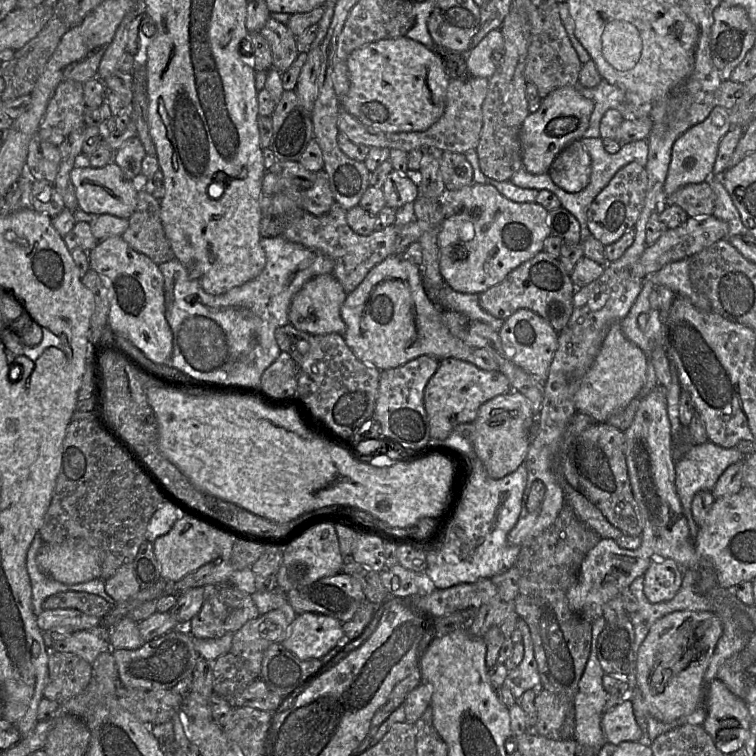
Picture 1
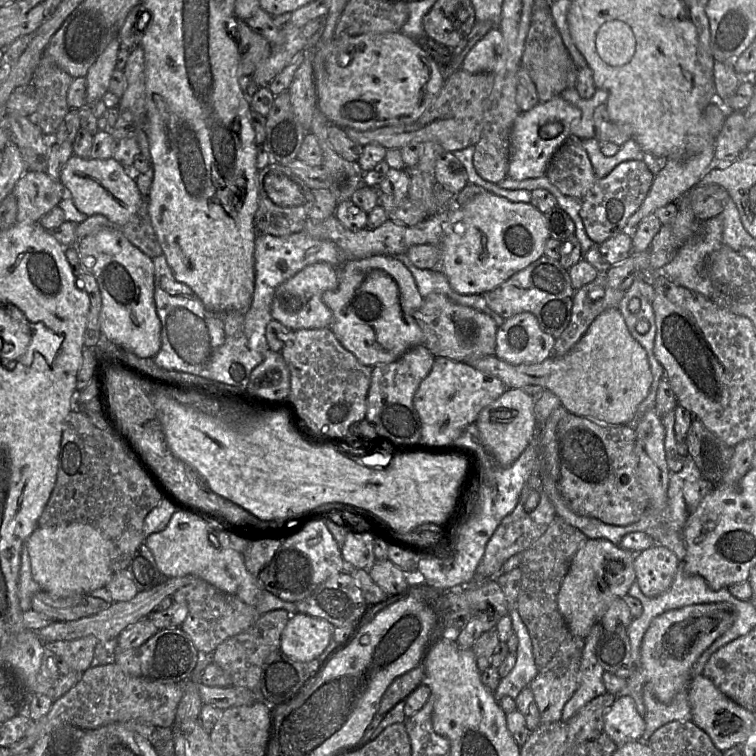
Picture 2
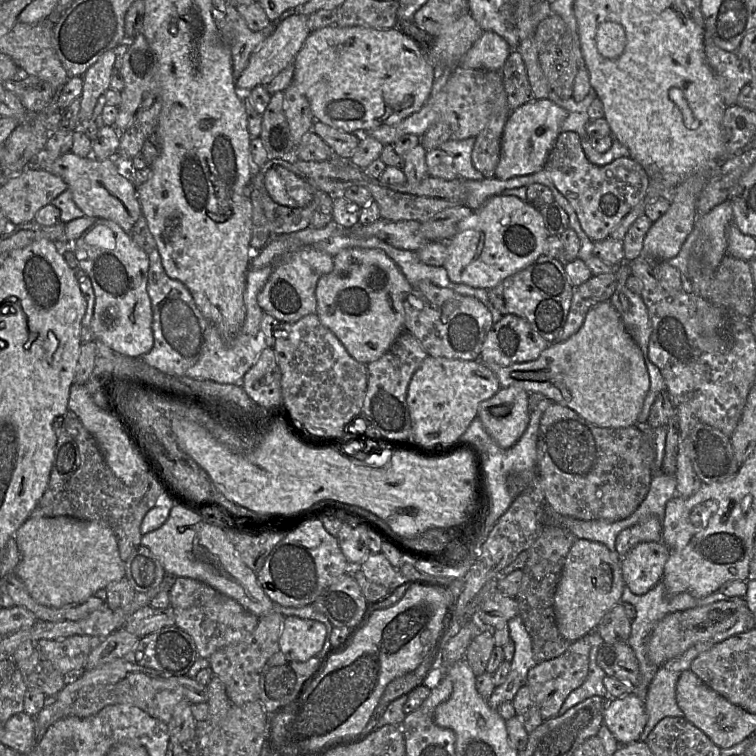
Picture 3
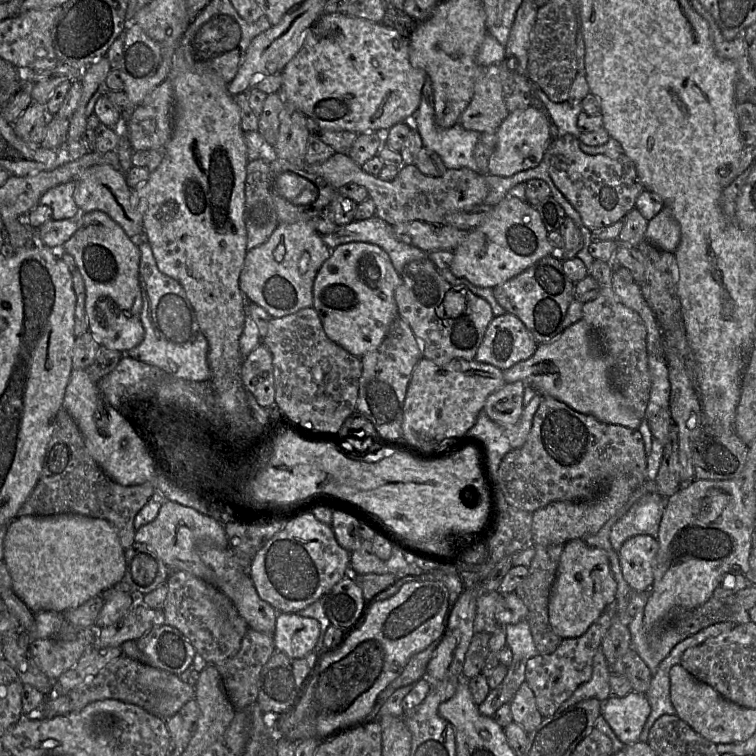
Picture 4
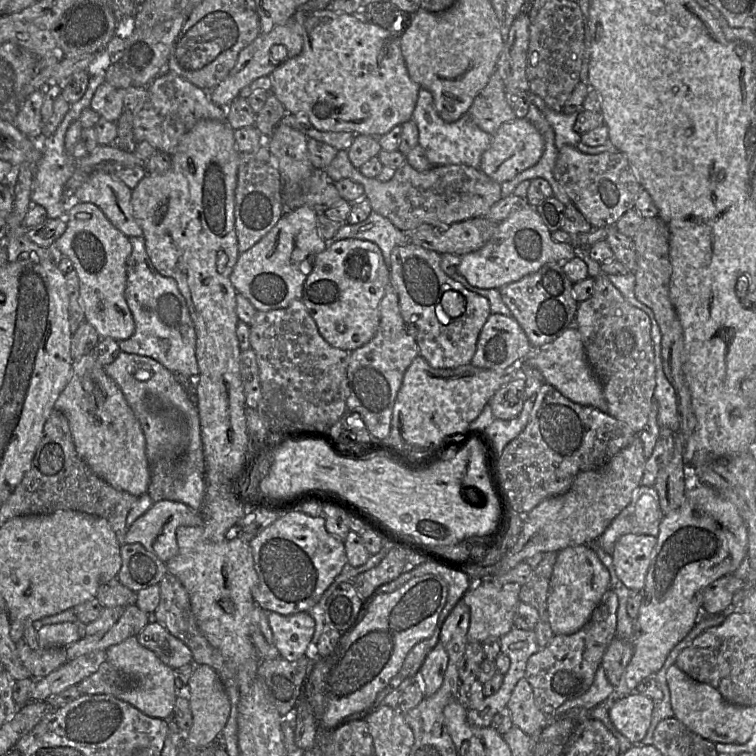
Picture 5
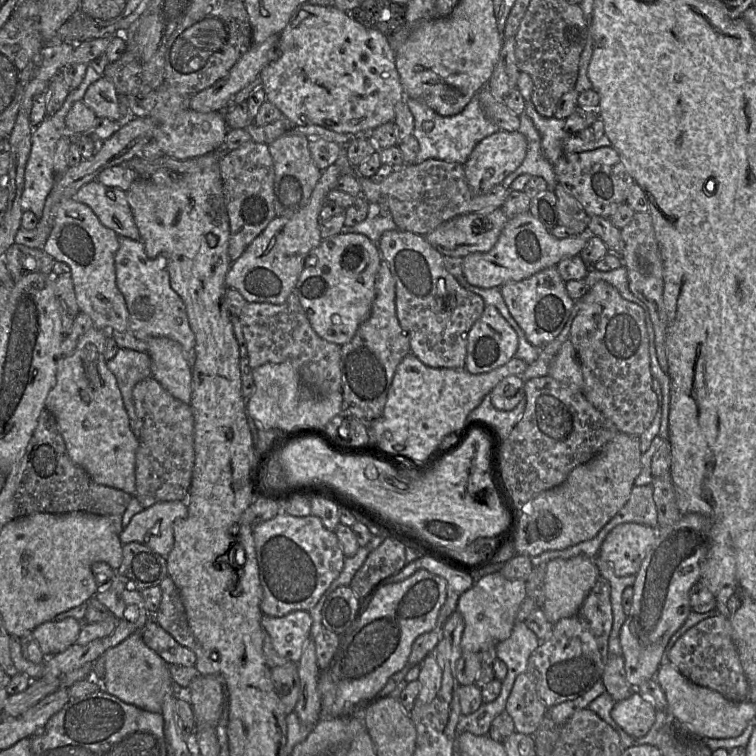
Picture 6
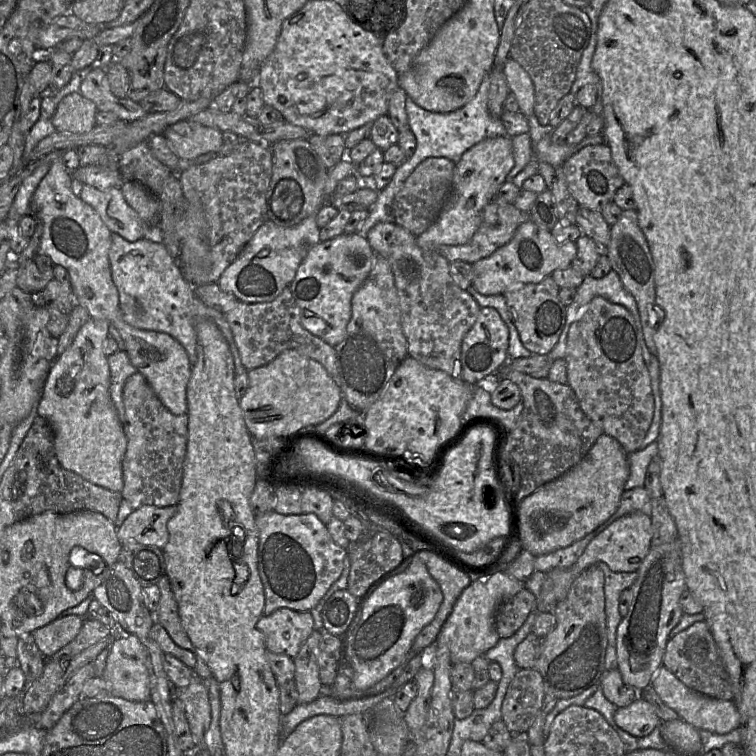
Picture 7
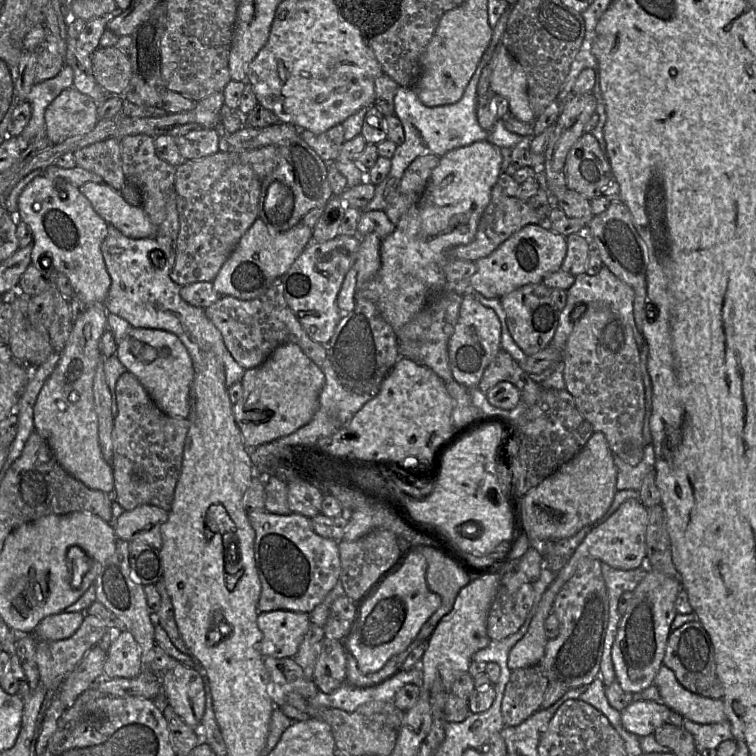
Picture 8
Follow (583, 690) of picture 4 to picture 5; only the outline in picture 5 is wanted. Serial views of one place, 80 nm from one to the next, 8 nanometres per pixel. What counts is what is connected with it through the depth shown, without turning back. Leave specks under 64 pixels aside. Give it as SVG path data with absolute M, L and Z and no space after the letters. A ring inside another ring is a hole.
M599 666L595 673L594 681L589 689L582 695L565 701L554 710L554 714L561 714L575 707L591 710L599 704L609 703L615 695L615 687L608 681L605 670Z

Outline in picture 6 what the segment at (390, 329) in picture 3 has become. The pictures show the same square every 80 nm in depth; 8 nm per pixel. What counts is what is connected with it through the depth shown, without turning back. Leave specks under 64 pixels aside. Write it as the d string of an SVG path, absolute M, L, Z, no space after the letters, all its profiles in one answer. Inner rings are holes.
M340 233L323 239L318 247L310 252L313 258L307 258L305 267L297 281L295 290L305 310L309 323L322 339L343 346L351 341L359 326L371 315L375 298L375 282L382 256L375 243L362 234Z

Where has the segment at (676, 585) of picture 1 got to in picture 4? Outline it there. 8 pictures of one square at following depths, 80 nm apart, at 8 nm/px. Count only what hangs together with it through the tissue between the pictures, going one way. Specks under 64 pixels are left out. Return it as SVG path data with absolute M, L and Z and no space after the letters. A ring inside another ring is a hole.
M636 535L617 552L624 580L635 592L649 591L654 580L654 565L659 543L650 535Z

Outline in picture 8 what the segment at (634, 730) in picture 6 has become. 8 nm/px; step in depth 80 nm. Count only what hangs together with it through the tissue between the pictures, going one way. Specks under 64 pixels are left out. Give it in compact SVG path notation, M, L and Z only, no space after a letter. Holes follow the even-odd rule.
M638 697L620 712L622 726L638 737L654 734L656 729L667 723L671 709L663 703L645 701Z

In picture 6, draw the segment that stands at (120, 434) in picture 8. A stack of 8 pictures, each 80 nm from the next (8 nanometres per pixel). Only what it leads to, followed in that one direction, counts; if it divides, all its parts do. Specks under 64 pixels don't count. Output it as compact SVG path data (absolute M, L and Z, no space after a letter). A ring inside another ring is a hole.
M153 377L133 388L135 412L142 422L136 452L136 497L144 509L159 502L184 501L194 468L194 417L189 404L174 398Z

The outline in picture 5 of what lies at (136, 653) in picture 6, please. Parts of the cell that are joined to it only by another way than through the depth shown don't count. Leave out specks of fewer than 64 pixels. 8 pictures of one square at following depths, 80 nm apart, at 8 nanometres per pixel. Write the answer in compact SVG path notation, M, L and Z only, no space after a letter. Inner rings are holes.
M136 636L128 637L121 643L111 646L106 653L106 661L133 684L115 697L131 704L147 716L171 719L178 695L175 671L165 665L154 652L142 646Z

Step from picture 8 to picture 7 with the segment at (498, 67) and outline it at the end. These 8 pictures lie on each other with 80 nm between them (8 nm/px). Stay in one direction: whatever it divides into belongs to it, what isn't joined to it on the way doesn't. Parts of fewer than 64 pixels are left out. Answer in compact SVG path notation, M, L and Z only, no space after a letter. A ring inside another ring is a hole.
M512 58L503 64L507 85L517 99L519 112L525 117L534 114L534 85L529 74Z

